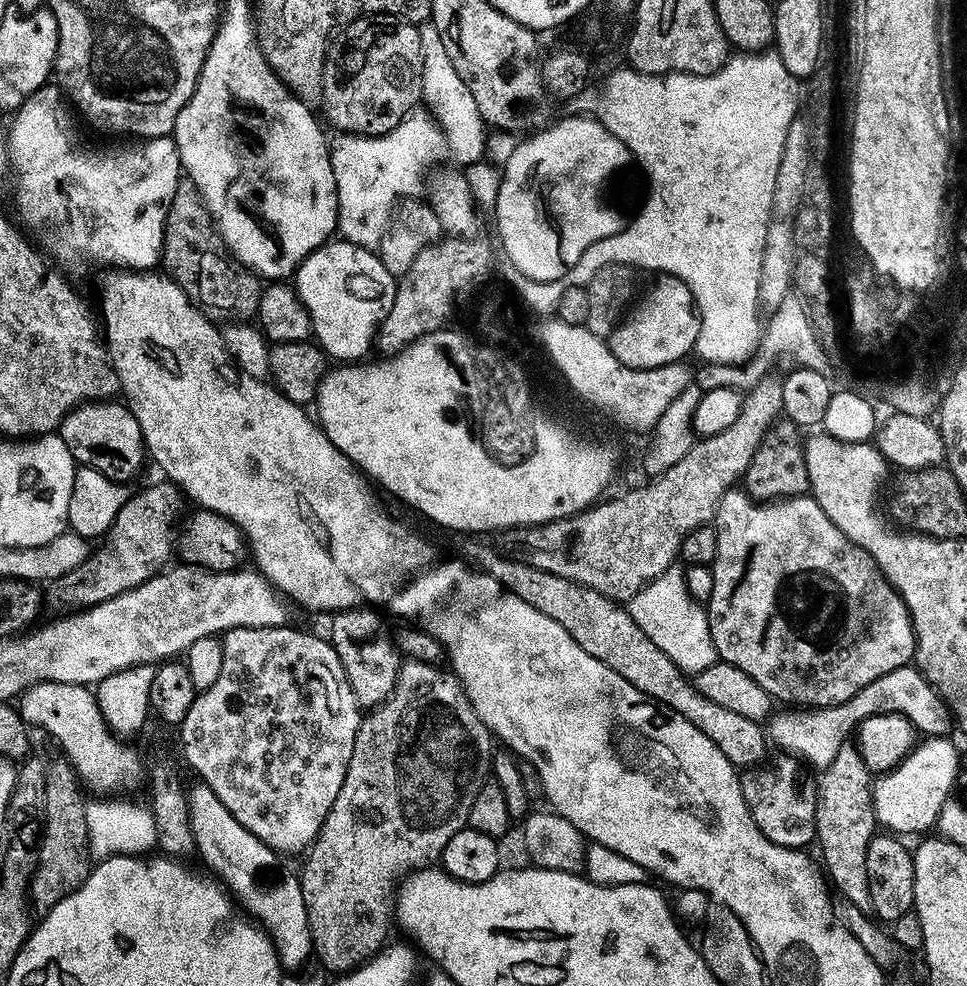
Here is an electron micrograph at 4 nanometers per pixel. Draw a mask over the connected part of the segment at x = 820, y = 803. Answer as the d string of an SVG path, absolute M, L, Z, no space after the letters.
M844 743L838 750L828 767L824 768L818 776L818 787L816 790L816 839L820 844L820 856L824 859L823 871L830 881L831 887L840 891L839 895L858 906L865 913L872 912L872 899L870 898L870 874L866 874L866 850L870 850L870 842L878 832L878 821L875 814L875 800L873 792L873 773L862 762L860 752L855 743Z

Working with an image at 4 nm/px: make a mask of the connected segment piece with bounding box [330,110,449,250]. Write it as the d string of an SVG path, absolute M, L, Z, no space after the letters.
M416 110L384 136L340 134L336 138L330 155L336 183L339 235L359 248L379 249L382 234L386 234L386 226L392 220L398 201L419 197L424 168L438 163L449 151L444 132L427 111Z

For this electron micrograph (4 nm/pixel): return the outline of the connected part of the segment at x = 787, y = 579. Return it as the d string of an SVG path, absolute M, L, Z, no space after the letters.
M733 486L729 488L728 493L720 500L719 506L716 508L716 518L714 521L716 537L718 538L718 554L716 560L710 566L713 576L713 592L706 601L706 611L708 616L708 624L710 628L710 638L716 647L717 657L723 663L730 666L738 666L738 670L742 670L742 674L750 674L750 678L754 678L754 682L758 682L758 686L762 686L762 690L766 690L766 694L771 696L773 701L782 703L784 706L803 706L805 708L820 708L838 706L840 703L846 702L857 694L858 690L862 690L864 686L869 686L870 682L888 674L892 670L898 670L904 665L911 665L916 655L916 631L912 628L912 614L908 610L908 606L904 599L894 590L894 586L888 581L883 574L880 573L880 568L870 558L870 554L863 552L858 545L850 542L846 538L846 534L842 534L842 530L838 530L838 526L834 526L834 522L830 522L830 518L826 518L826 514L822 510L822 506L818 506L818 502L813 500L811 495L805 494L802 496L794 496L791 498L780 498L775 502L757 502L748 495L747 492L739 487Z

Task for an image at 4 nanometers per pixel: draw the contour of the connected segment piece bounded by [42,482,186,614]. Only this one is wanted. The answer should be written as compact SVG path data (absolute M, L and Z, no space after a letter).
M163 483L152 484L141 492L133 491L122 510L118 510L112 529L103 537L104 545L97 552L95 549L77 568L62 574L62 578L54 578L43 585L42 604L47 611L49 608L56 612L52 614L71 614L98 606L107 599L138 587L169 567L168 559L174 556L174 545L178 540L180 511L186 500L175 484Z

